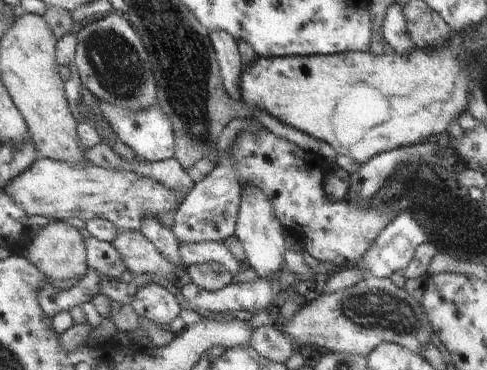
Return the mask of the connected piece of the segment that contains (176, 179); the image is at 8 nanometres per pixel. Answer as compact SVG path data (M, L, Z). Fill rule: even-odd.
M134 158L132 162L124 162L124 168L132 168L134 172L140 172L140 176L150 178L152 182L164 184L176 192L182 192L184 196L188 196L196 186L176 158L155 163L146 163Z

